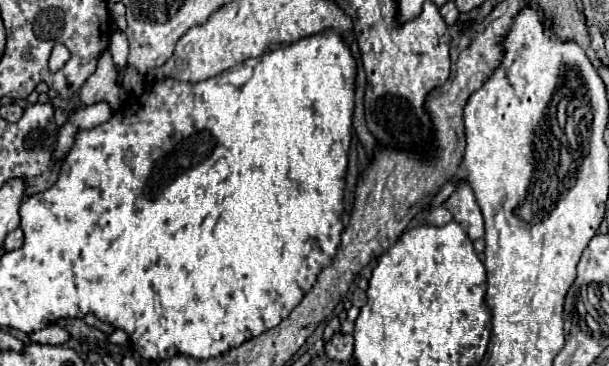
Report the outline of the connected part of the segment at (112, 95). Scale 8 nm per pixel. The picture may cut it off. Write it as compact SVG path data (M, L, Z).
M110 51L102 53L96 71L82 85L80 101L84 105L92 105L96 101L108 101L114 111L118 111L126 101L126 91L118 83L118 69L112 61Z

